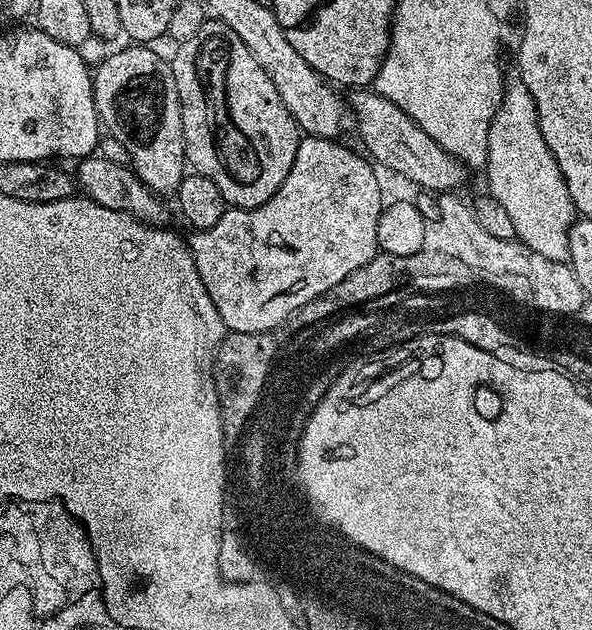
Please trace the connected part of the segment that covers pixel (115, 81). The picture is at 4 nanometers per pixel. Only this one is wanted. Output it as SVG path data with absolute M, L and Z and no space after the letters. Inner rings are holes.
M127 44L124 50L119 50L116 54L115 51L108 53L107 58L94 67L95 111L99 114L102 129L121 140L127 161L140 180L155 194L171 196L178 190L185 173L181 104L170 61L151 49L155 48L147 44Z

